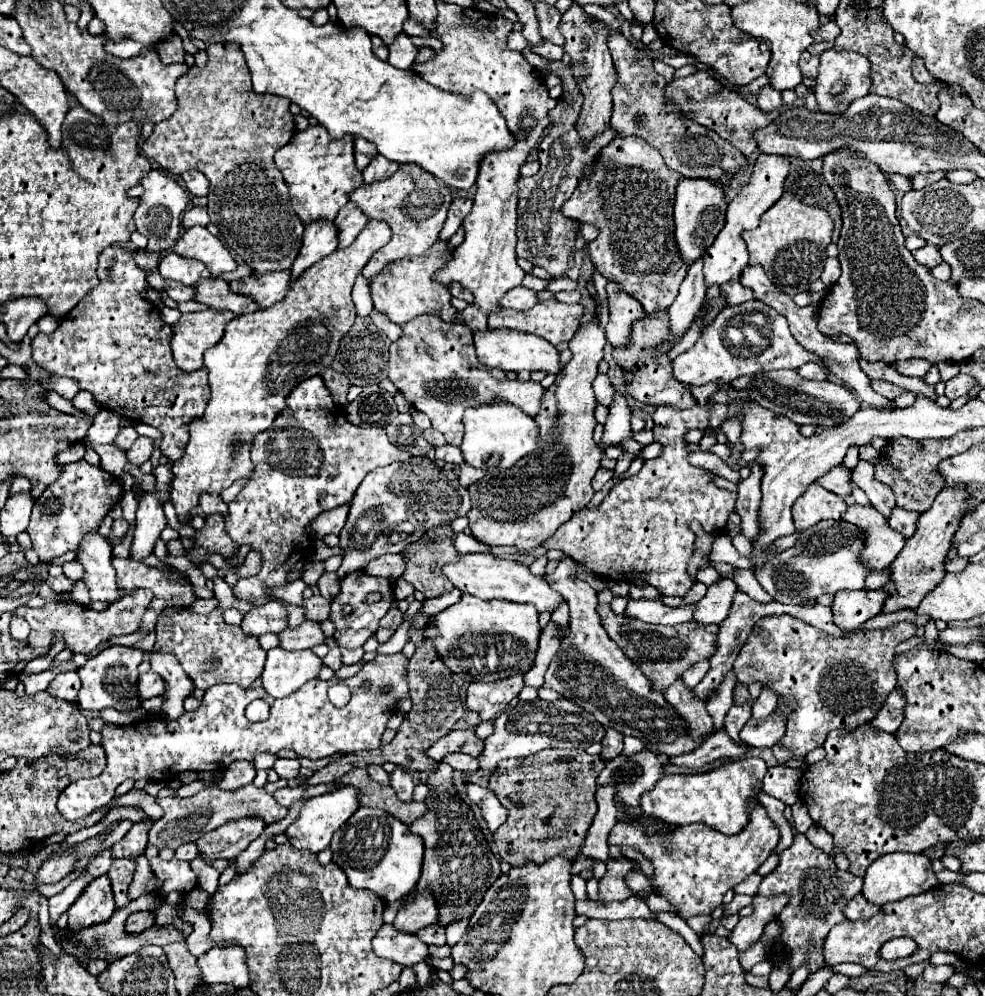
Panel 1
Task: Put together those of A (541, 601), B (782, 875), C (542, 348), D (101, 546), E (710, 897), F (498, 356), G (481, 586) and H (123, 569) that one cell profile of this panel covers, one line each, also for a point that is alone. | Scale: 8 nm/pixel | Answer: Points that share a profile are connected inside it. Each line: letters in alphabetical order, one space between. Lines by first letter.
A G
B
C F
D
E
H

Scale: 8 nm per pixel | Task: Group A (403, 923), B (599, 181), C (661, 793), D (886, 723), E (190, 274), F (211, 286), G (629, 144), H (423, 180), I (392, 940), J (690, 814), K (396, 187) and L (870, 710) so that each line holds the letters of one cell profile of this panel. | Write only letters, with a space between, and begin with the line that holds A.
A
B G
C J
D
E
F
H K
I
L

